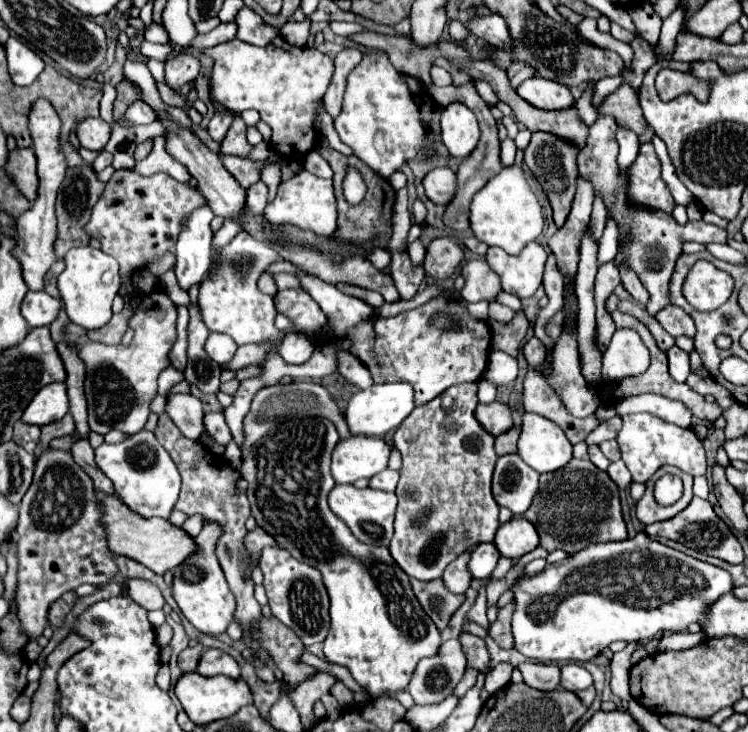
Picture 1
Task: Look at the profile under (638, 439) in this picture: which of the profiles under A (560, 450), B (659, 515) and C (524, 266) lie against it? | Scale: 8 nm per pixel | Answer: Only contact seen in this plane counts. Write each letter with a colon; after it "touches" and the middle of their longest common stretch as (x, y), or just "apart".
A: apart
B: touches (670, 465)
C: apart

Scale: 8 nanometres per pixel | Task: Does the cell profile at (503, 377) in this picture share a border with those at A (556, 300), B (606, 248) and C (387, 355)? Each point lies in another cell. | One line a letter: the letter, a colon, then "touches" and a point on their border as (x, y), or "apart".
A: apart
B: apart
C: touches (487, 364)

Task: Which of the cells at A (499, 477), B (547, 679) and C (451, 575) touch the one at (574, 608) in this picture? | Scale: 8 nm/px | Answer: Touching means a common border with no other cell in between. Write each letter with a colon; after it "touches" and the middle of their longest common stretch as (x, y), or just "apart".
A: apart
B: touches (538, 660)
C: apart

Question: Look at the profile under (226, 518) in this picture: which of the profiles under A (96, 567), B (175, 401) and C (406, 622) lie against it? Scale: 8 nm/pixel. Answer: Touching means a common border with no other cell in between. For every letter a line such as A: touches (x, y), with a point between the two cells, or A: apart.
A: apart
B: touches (179, 429)
C: touches (246, 493)

